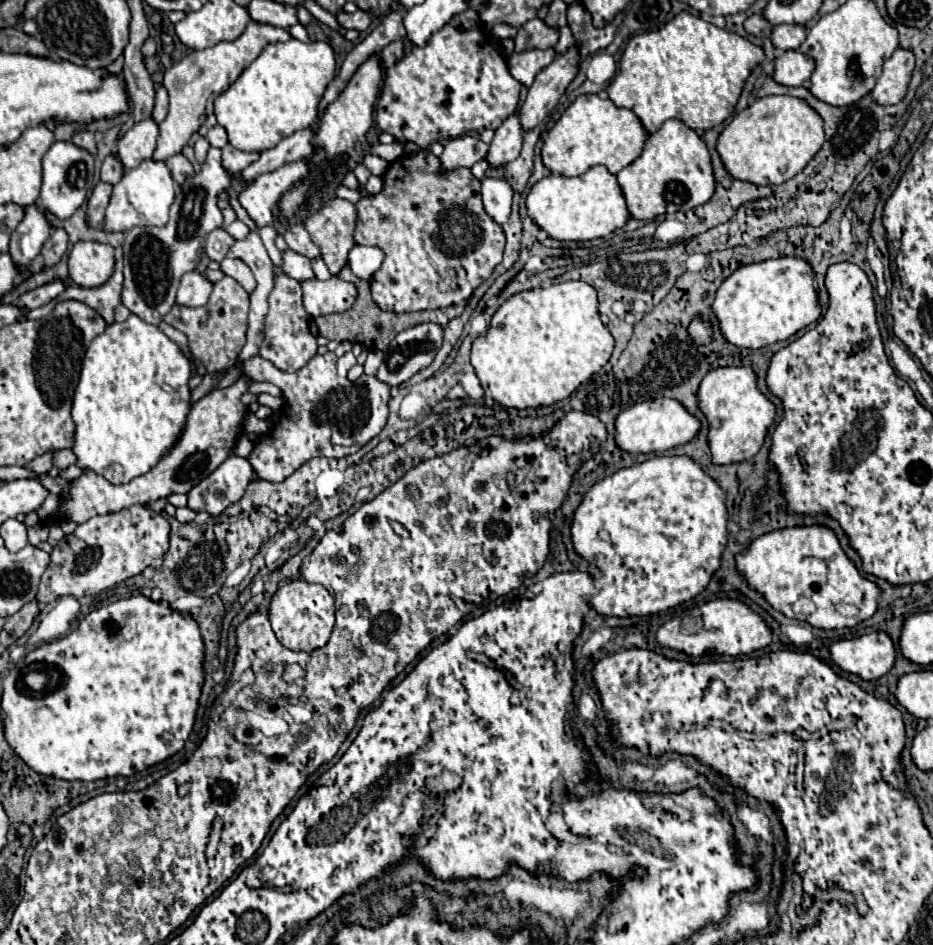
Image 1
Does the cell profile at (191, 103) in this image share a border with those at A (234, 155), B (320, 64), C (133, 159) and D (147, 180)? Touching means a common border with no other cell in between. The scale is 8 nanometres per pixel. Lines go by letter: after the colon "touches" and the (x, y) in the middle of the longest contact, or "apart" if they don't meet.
A: apart
B: touches (244, 70)
C: touches (156, 141)
D: touches (158, 160)

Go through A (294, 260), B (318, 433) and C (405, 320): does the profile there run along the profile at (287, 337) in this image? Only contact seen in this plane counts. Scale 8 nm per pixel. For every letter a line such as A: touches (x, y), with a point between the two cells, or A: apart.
A: touches (290, 276)
B: touches (283, 369)
C: touches (316, 327)

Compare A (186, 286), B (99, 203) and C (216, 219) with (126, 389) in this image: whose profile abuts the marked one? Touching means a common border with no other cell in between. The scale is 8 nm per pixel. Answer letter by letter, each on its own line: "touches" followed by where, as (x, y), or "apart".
A: apart
B: apart
C: touches (143, 319)

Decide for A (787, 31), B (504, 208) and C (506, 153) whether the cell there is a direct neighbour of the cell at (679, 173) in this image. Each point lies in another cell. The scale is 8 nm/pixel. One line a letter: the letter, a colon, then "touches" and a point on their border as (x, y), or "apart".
A: apart
B: apart
C: apart

